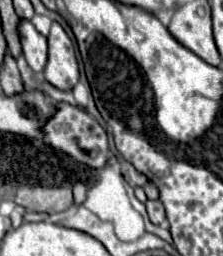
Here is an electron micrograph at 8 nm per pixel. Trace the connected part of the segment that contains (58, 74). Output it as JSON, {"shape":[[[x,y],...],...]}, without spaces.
{"shape":[[[53,23],[47,41],[49,61],[43,75],[53,87],[61,91],[71,91],[79,83],[79,63],[75,57],[73,43],[59,23]]]}

